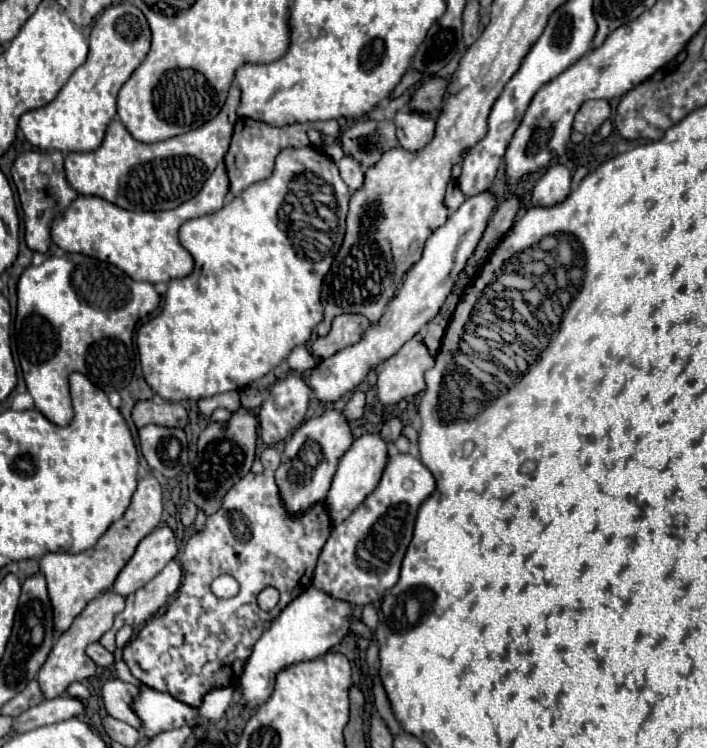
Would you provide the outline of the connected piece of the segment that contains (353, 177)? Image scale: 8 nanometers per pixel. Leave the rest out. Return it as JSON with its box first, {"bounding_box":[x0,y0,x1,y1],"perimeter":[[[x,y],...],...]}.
{"bounding_box":[338,156,364,192],"perimeter":[[[344,156],[340,162],[338,162],[338,168],[340,168],[340,176],[342,180],[348,184],[348,188],[352,192],[360,190],[360,184],[364,184],[364,170],[360,164],[356,164],[356,160]]]}

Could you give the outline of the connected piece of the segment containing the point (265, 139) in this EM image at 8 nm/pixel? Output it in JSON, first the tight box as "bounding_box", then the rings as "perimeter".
{"bounding_box":[226,118,340,196],"perimeter":[[[238,118],[230,150],[226,154],[226,168],[230,176],[230,192],[234,196],[240,196],[250,184],[266,180],[272,170],[274,170],[274,160],[284,148],[306,148],[308,146],[308,130],[314,128],[324,136],[338,138],[340,136],[340,124],[336,120],[328,122],[306,122],[306,124],[292,124],[292,126],[282,126],[274,128],[264,122],[252,120],[252,118]]]}

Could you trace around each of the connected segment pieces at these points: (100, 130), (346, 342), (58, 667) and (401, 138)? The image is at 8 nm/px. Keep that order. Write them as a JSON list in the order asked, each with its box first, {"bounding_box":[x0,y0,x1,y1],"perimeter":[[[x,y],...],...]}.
[{"bounding_box":[20,2,150,154],"perimeter":[[[128,2],[108,6],[92,28],[88,60],[68,78],[50,104],[22,114],[20,130],[26,140],[40,150],[58,150],[64,154],[96,150],[104,140],[106,126],[116,116],[116,96],[122,84],[142,64],[148,50],[150,26],[146,16]]]},{"bounding_box":[312,314,370,358],"perimeter":[[[342,314],[336,316],[332,322],[332,330],[324,338],[316,338],[312,344],[312,354],[320,358],[334,356],[340,352],[340,348],[348,348],[356,342],[360,342],[362,334],[370,328],[370,322],[366,316],[360,314]]]},{"bounding_box":[38,588,126,698],"perimeter":[[[108,588],[98,598],[90,600],[86,604],[82,614],[74,618],[74,622],[72,622],[68,632],[58,636],[56,644],[52,646],[52,652],[48,654],[44,666],[38,672],[38,684],[40,684],[40,688],[42,688],[46,698],[56,698],[56,696],[64,694],[66,688],[72,682],[76,682],[76,680],[80,682],[80,680],[86,680],[86,678],[96,674],[96,664],[86,654],[86,646],[92,644],[92,642],[98,642],[104,636],[104,632],[108,632],[112,628],[114,616],[124,610],[124,604],[126,604],[126,600],[120,594],[116,594],[112,588]]]},{"bounding_box":[396,112,434,152],"perimeter":[[[398,112],[396,118],[396,136],[402,148],[408,148],[408,152],[418,152],[424,148],[432,136],[434,136],[434,120],[416,112]]]}]

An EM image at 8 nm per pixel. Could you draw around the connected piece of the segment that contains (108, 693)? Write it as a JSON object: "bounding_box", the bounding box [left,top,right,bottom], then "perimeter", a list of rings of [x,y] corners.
{"bounding_box":[102,678,142,730],"perimeter":[[[120,678],[108,680],[102,686],[102,702],[104,702],[108,714],[126,724],[132,724],[132,728],[136,728],[136,730],[142,728],[142,720],[136,716],[136,712],[132,708],[138,694],[140,694],[140,690],[136,686],[126,684]]]}

